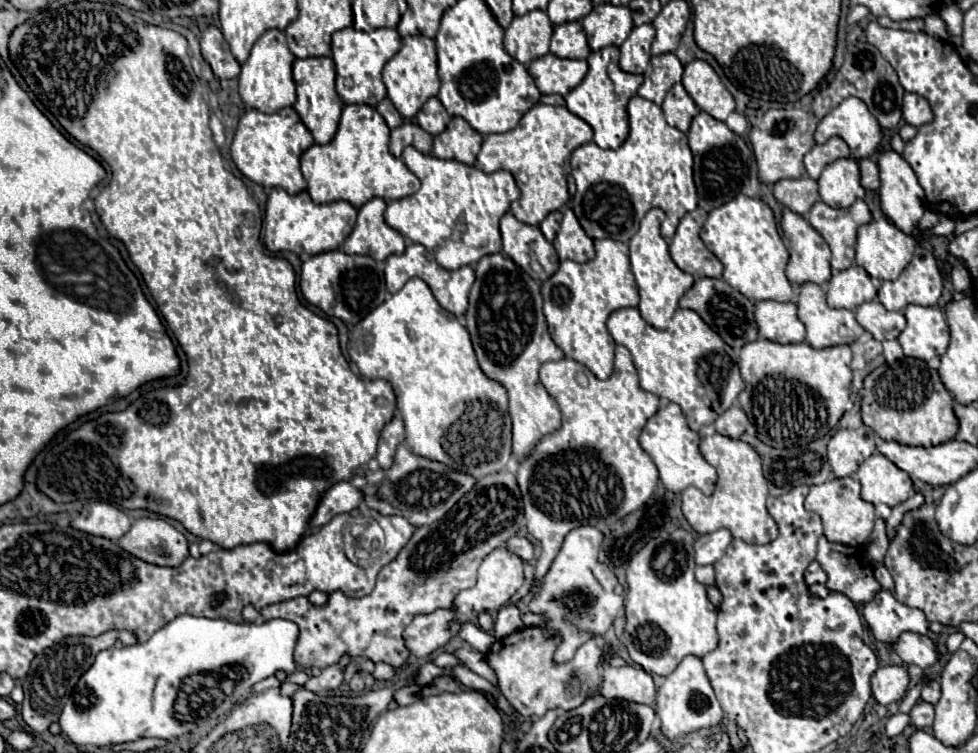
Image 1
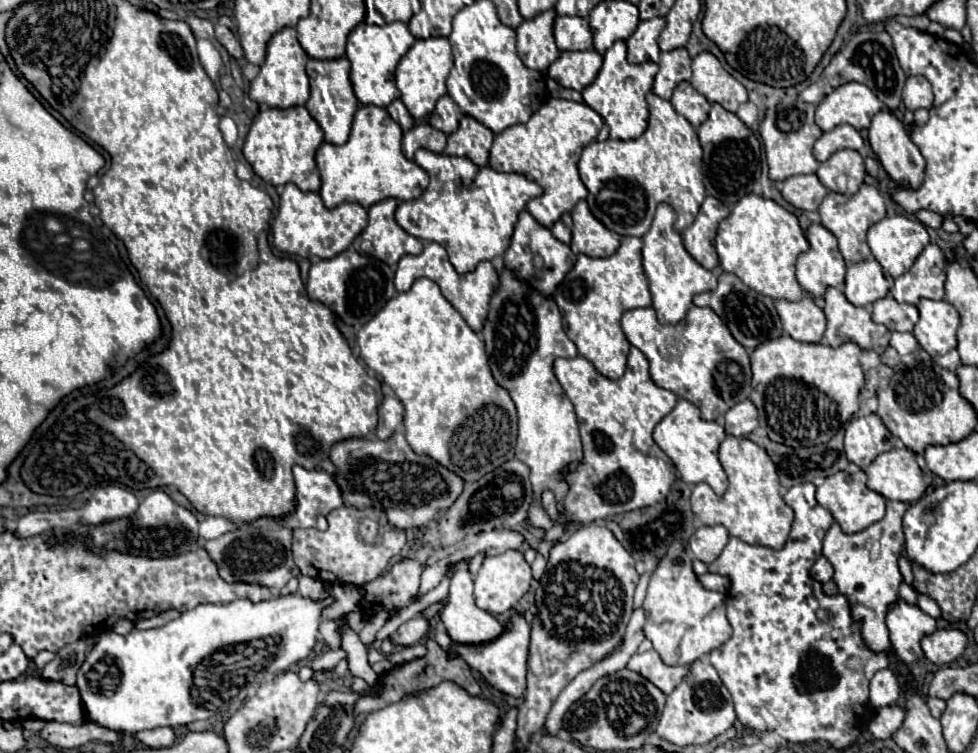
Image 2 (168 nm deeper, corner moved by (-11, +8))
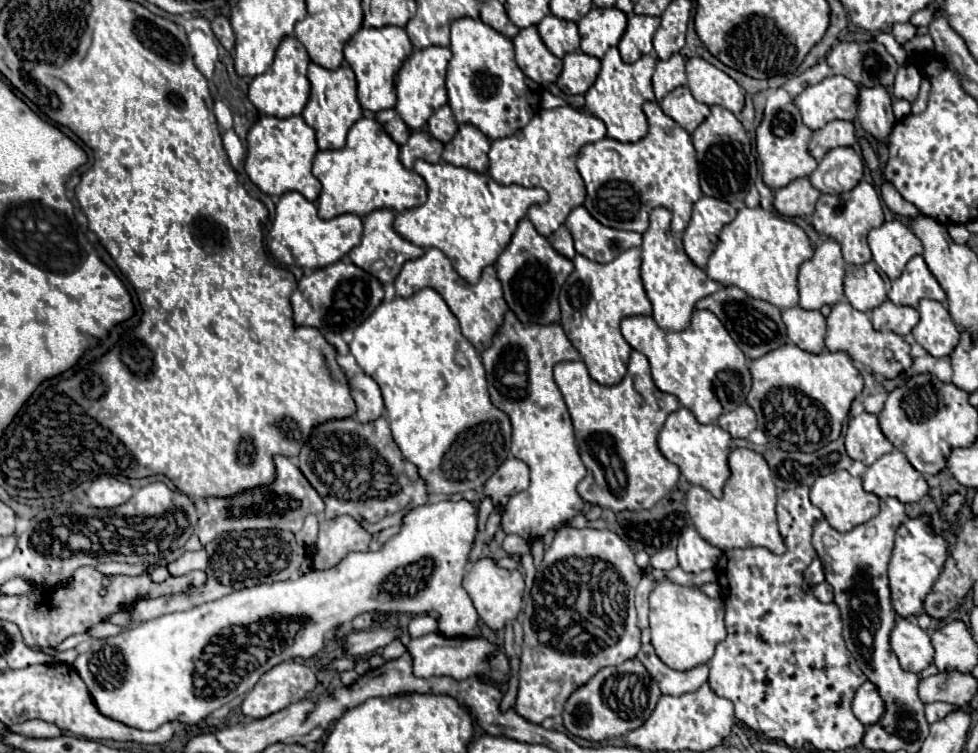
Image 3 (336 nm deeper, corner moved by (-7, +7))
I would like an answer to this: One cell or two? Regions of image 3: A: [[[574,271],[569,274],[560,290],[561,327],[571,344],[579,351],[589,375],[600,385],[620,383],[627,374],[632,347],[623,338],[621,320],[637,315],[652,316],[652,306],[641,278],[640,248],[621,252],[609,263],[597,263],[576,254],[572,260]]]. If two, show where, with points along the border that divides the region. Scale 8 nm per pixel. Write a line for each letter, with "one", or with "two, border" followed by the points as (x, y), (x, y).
A: one

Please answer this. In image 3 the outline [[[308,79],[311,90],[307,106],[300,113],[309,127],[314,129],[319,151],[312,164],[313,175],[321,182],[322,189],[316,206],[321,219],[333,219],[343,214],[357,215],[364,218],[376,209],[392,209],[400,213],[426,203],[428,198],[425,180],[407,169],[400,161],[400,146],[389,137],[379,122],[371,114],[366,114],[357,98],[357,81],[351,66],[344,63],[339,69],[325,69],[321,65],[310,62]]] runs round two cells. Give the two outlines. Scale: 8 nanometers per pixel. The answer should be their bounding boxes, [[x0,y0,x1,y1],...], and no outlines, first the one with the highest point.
[[300,62,366,151],[312,114,428,219]]

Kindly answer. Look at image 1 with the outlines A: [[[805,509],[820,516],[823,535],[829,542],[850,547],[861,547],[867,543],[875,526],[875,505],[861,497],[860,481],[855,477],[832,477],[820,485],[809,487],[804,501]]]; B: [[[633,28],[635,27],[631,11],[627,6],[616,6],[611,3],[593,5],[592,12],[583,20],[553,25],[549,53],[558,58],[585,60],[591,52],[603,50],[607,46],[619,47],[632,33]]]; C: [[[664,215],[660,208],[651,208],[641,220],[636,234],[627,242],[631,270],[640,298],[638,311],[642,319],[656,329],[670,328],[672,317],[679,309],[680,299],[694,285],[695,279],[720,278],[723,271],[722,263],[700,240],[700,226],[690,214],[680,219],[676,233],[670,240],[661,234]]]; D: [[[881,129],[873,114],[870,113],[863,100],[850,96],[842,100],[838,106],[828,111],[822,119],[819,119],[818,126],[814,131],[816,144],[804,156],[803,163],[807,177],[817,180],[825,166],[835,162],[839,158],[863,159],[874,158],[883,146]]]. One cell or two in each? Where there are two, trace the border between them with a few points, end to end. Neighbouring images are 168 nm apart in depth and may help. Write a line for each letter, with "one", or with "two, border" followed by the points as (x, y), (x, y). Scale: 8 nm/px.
A: one
B: two, border (581, 21), (580, 25), (587, 39), (587, 46), (591, 51)
C: two, border (668, 240), (668, 253), (671, 259), (683, 271), (690, 273), (695, 278)
D: two, border (816, 144), (823, 143), (830, 137), (837, 135), (849, 148), (850, 156)

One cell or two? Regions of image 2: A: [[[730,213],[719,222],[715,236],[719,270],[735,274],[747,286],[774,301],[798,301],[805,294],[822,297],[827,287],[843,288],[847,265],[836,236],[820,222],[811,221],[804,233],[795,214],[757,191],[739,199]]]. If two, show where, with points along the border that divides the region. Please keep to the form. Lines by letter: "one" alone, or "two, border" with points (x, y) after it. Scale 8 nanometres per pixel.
A: two, border (805, 232), (808, 247), (795, 261), (796, 281), (805, 293)

